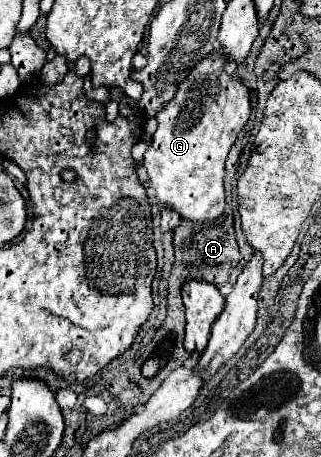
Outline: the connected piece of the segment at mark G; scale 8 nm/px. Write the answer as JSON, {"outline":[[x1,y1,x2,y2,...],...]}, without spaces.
{"outline":[[211,52,187,74,175,98,155,114,159,128,143,162,157,202,171,206,179,216,195,222,211,222,223,214,225,160,251,114,249,90,237,76,225,72,227,62,223,52,217,56]]}

